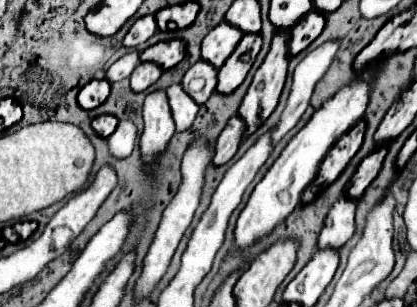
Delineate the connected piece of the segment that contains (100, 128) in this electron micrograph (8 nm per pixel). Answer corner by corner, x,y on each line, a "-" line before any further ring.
103,114
103,116
97,116
91,126
93,126
93,130
97,132
97,136
107,138
107,136
111,136
111,134
115,132
115,128
117,128
117,118
111,116
111,114

